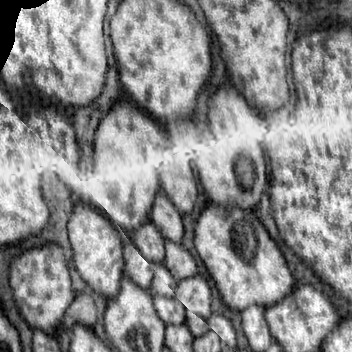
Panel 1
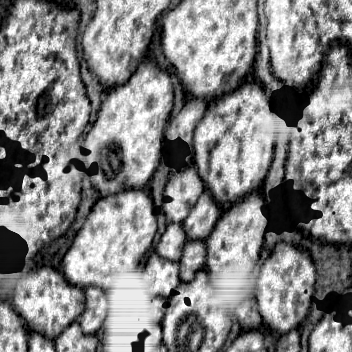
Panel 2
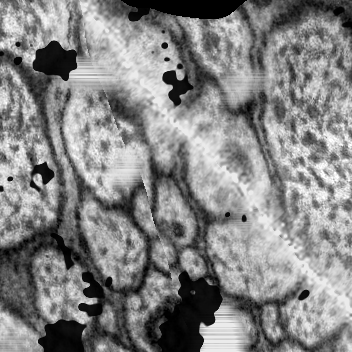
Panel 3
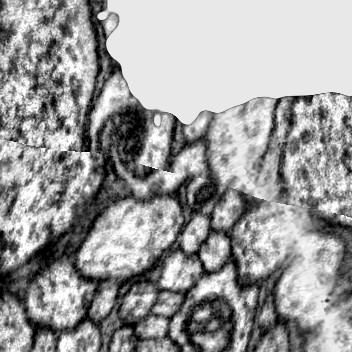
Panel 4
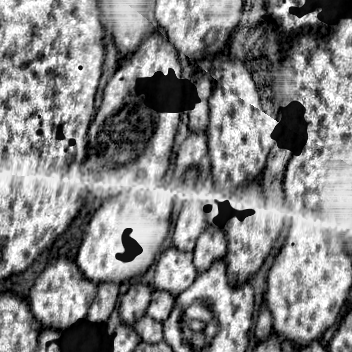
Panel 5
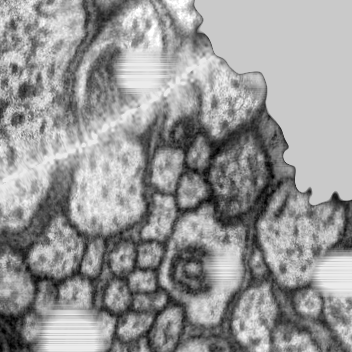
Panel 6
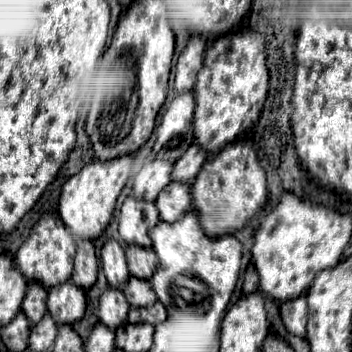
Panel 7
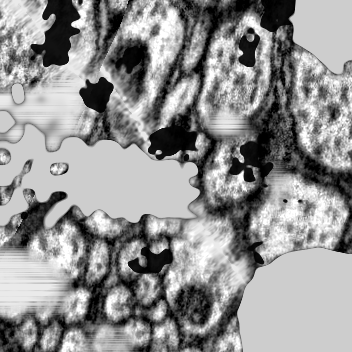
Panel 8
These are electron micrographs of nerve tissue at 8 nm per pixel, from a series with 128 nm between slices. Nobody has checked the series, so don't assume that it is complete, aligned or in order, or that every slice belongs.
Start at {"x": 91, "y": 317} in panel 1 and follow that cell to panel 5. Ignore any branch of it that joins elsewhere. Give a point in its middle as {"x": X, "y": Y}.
{"x": 264, "y": 324}

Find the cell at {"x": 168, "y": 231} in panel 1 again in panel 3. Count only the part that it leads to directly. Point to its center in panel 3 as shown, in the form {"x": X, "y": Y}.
{"x": 173, "y": 216}

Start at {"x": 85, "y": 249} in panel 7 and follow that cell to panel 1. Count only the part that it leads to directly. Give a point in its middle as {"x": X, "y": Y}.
{"x": 254, "y": 328}

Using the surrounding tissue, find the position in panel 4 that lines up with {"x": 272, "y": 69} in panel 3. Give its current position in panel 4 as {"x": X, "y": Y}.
{"x": 83, "y": 43}

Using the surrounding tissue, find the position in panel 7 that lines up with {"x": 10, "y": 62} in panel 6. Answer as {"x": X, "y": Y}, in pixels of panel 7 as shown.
{"x": 32, "y": 75}

